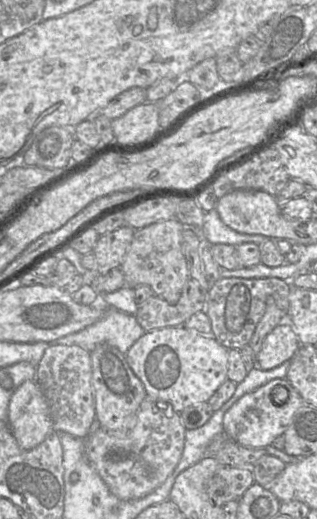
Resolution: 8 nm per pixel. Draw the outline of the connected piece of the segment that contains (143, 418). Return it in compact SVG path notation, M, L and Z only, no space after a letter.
M146 396L136 415L136 422L129 431L108 431L97 425L86 439L85 453L88 461L108 486L121 500L140 499L160 487L177 467L185 446L185 433L180 413L160 400Z

